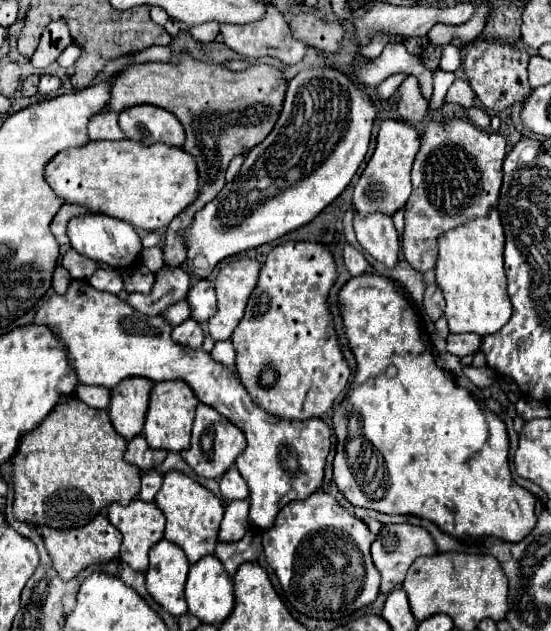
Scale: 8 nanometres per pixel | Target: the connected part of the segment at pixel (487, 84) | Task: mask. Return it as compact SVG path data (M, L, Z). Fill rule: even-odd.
M475 42L469 48L462 65L479 102L483 106L499 112L499 110L503 110L503 106L523 102L525 96L529 96L531 88L527 82L527 62L529 62L529 54L521 48L513 48L507 44Z

